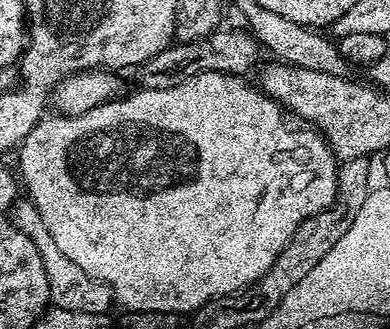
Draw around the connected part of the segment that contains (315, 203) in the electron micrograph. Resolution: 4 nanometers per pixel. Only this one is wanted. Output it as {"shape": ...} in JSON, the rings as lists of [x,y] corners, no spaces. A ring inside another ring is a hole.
{"shape":[[[198,71],[181,78],[170,87],[159,87],[153,91],[140,89],[137,92],[137,95],[128,95],[125,99],[116,97],[99,104],[81,116],[52,113],[40,119],[38,125],[30,129],[23,143],[19,144],[18,175],[23,182],[24,179],[28,182],[28,191],[32,194],[29,196],[50,229],[58,249],[62,249],[62,253],[66,253],[74,265],[86,269],[89,277],[97,283],[110,285],[119,306],[121,303],[128,311],[192,313],[206,301],[217,299],[220,295],[234,295],[243,292],[243,287],[251,288],[268,272],[270,265],[274,265],[299,227],[304,226],[309,219],[317,218],[336,200],[338,160],[336,152],[319,131],[293,121],[275,99],[264,94],[259,86],[251,87],[239,74]]]}

